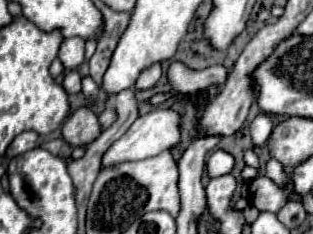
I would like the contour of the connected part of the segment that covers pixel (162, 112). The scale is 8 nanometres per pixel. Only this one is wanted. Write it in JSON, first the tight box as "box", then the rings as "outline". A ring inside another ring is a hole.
{"box":[100,109,180,169],"outline":[[[154,109],[146,115],[140,115],[132,123],[132,127],[104,151],[100,169],[106,169],[110,165],[118,165],[118,163],[124,163],[124,161],[138,161],[138,159],[158,155],[166,149],[172,149],[178,141],[180,141],[180,115],[172,109]]]}

